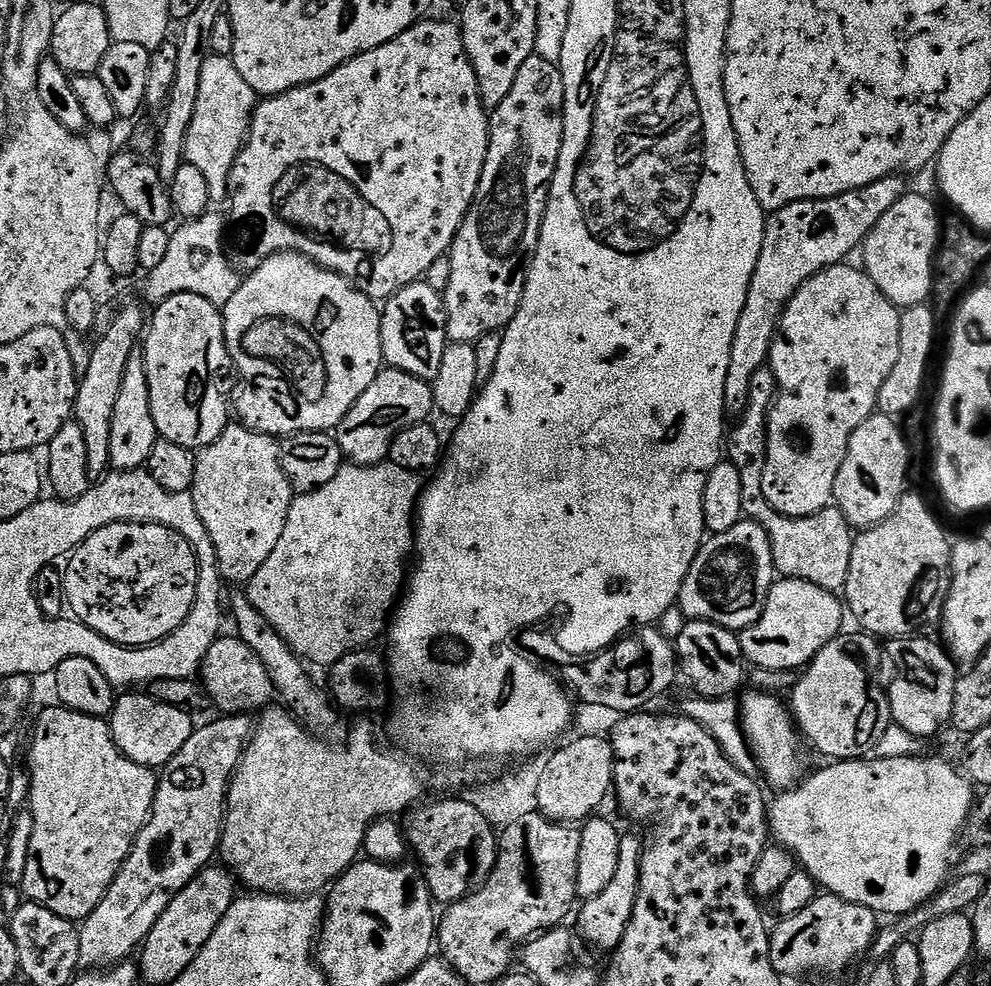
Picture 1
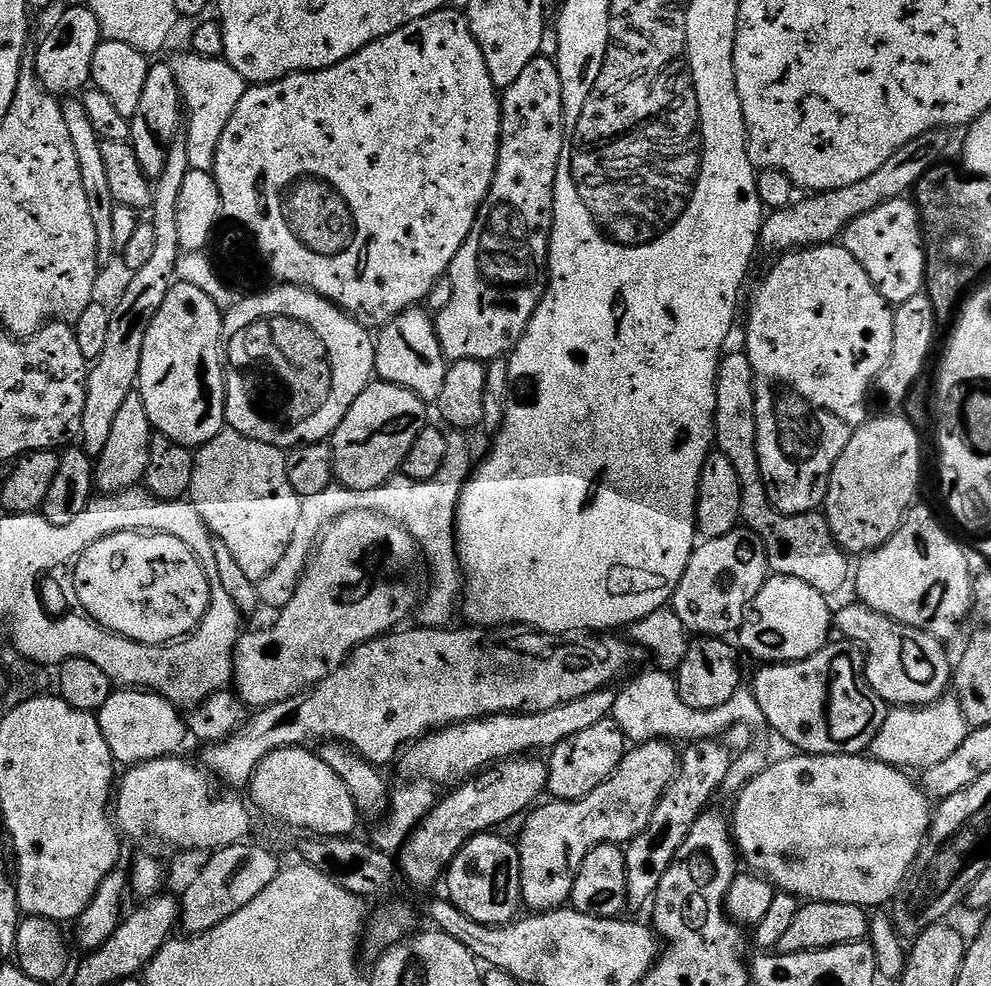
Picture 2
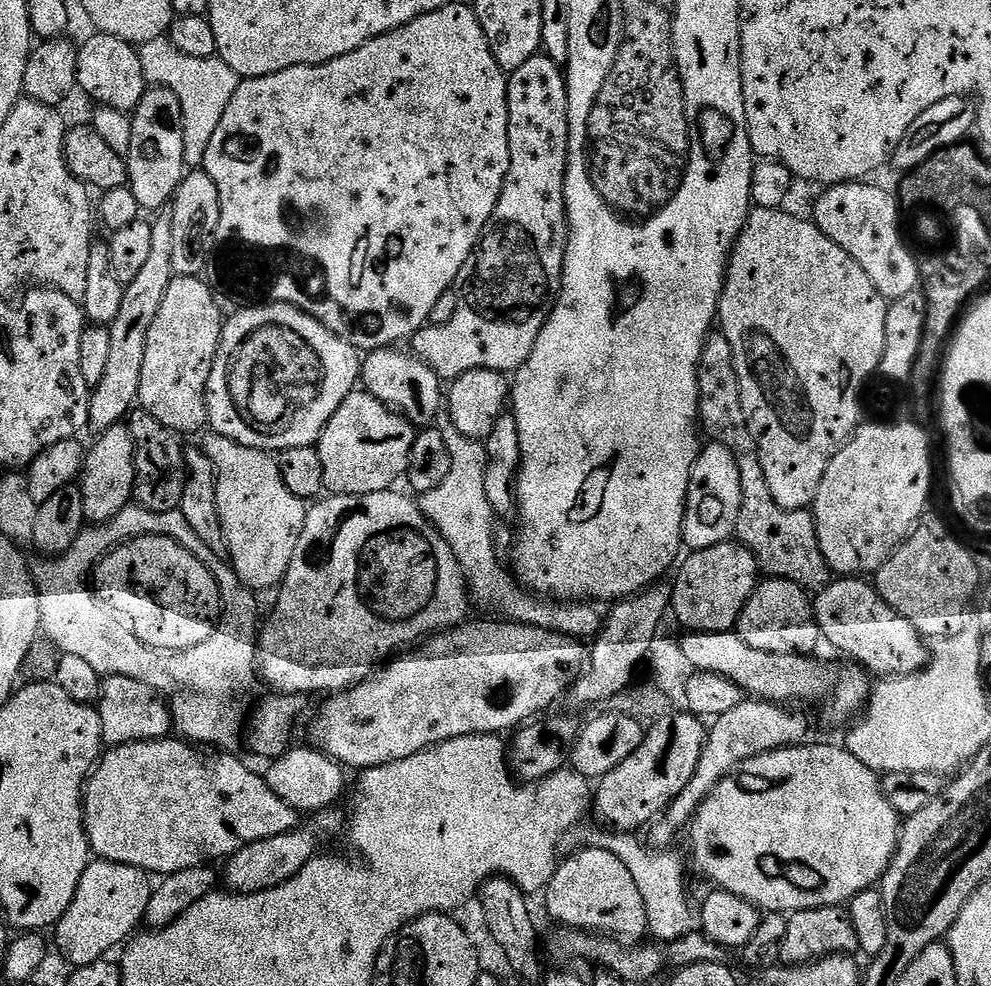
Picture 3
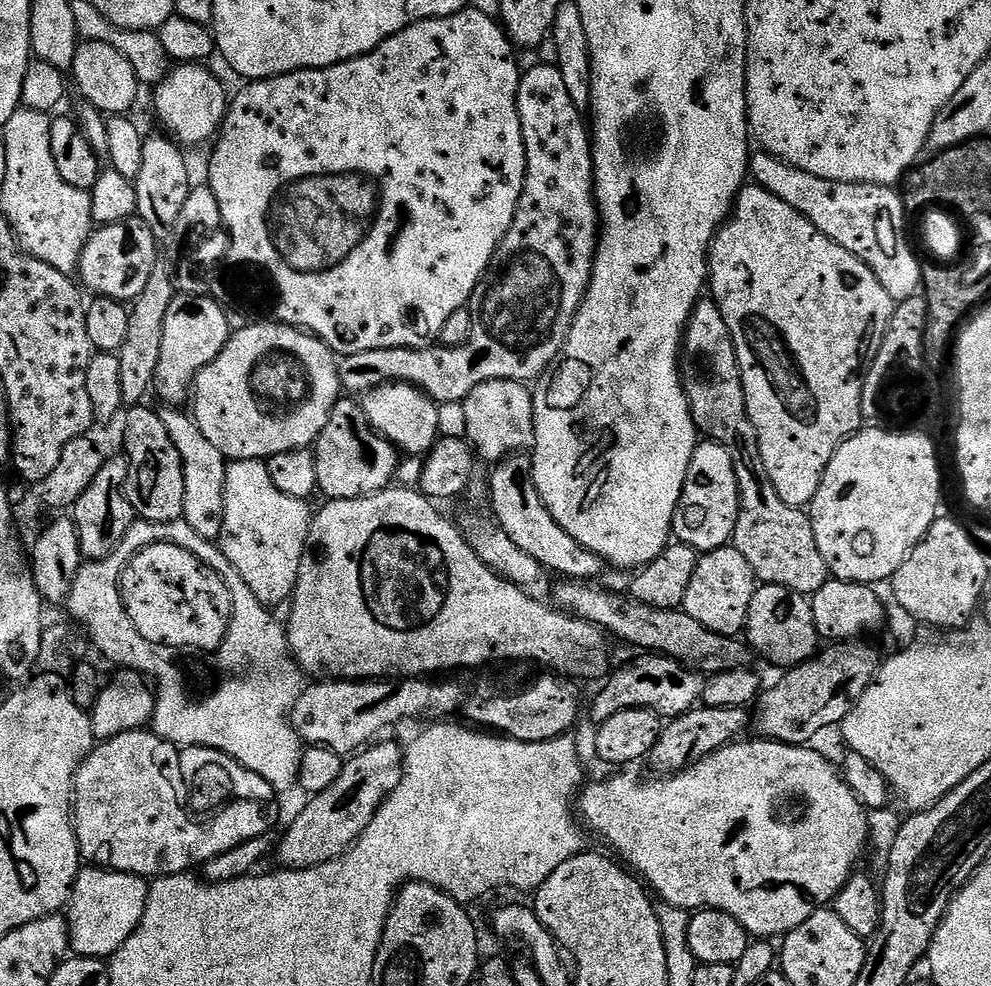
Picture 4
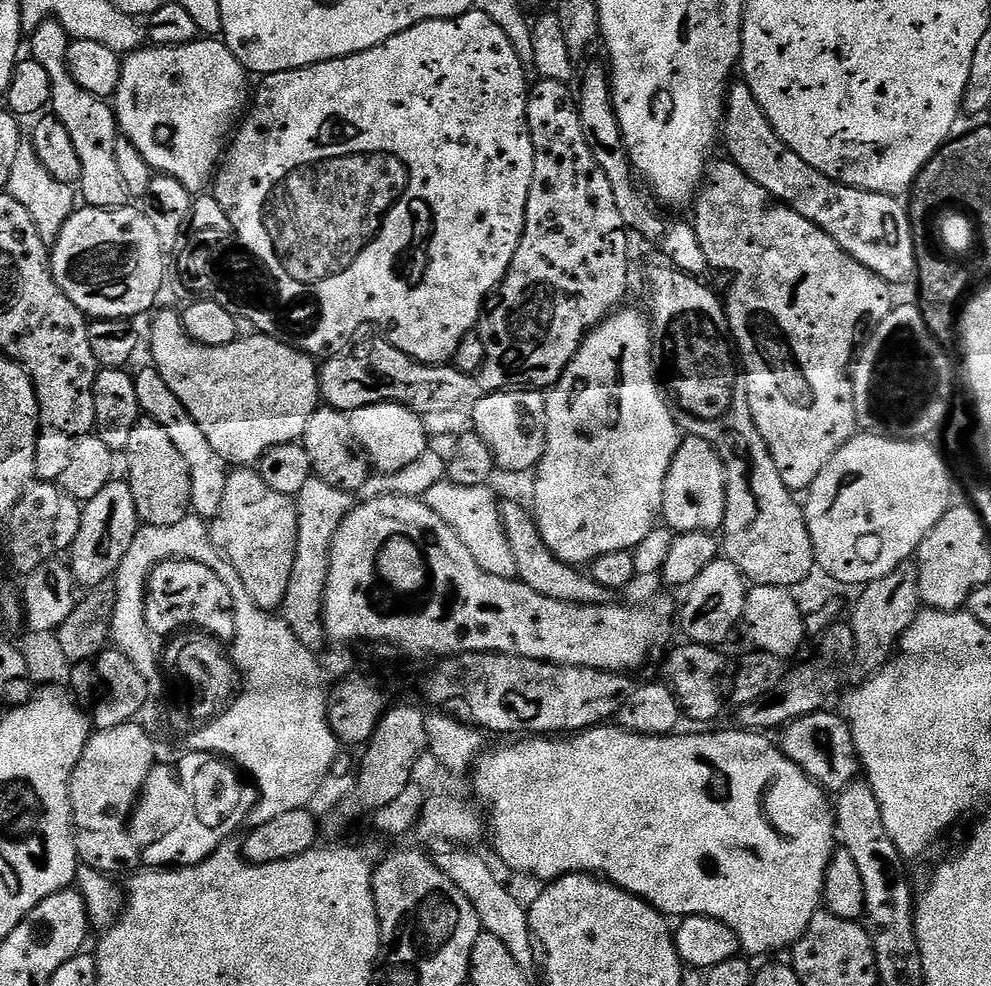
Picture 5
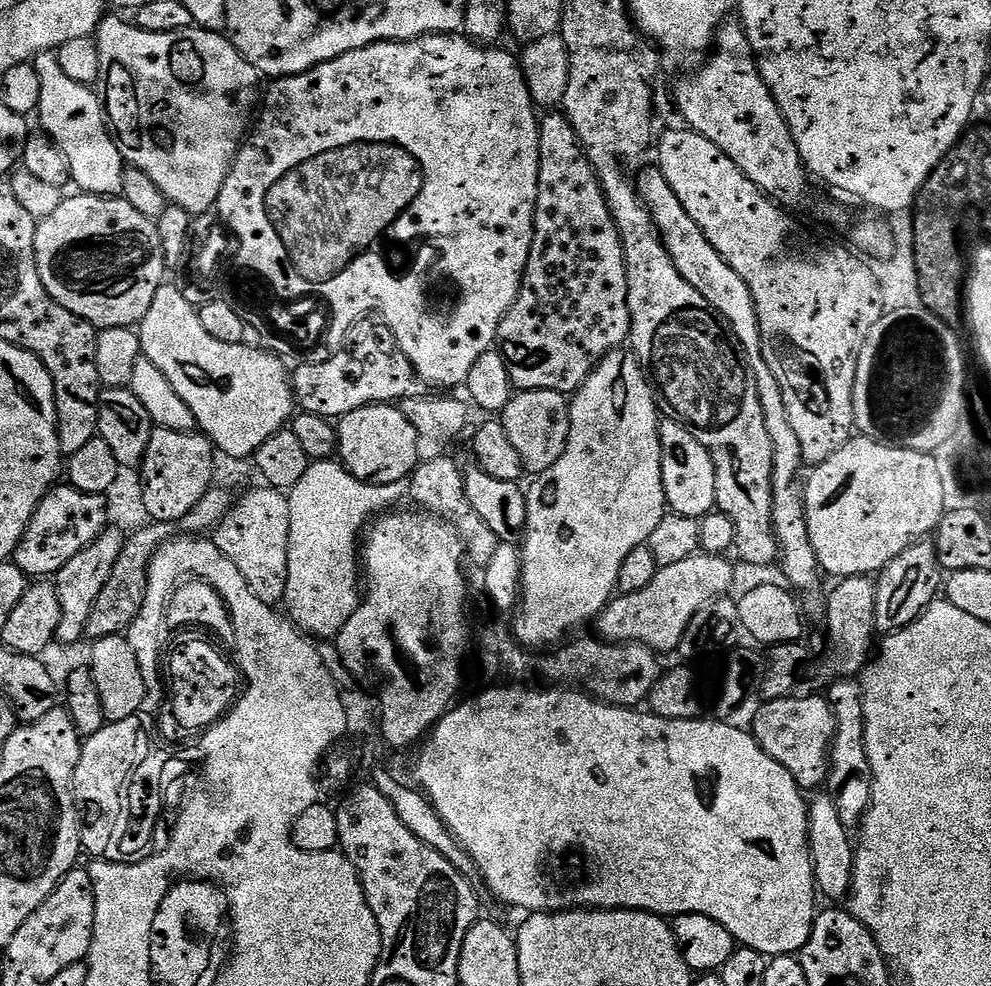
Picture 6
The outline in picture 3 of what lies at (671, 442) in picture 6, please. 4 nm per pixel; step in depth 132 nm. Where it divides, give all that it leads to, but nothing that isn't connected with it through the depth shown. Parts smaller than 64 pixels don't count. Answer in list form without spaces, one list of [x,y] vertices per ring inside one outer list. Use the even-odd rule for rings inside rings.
[[[708,442],[701,447],[696,456],[694,466],[690,470],[690,486],[684,507],[684,538],[683,547],[688,550],[709,548],[719,544],[727,544],[736,536],[738,514],[742,510],[742,478],[738,474],[736,455],[726,446]]]

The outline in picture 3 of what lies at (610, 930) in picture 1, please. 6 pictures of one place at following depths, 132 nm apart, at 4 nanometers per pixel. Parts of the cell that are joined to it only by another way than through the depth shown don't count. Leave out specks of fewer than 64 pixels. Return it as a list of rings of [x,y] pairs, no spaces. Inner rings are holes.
[[[745,698],[734,710],[715,717],[711,721],[704,737],[704,749],[698,758],[698,766],[694,770],[694,778],[686,782],[686,790],[674,798],[674,802],[664,809],[662,815],[647,829],[646,843],[653,850],[668,850],[673,847],[676,835],[683,833],[692,817],[700,809],[701,802],[718,786],[722,778],[732,775],[750,758],[758,758],[767,752],[779,748],[800,746],[809,739],[808,720],[803,711],[789,710],[779,704],[772,704],[768,700]]]

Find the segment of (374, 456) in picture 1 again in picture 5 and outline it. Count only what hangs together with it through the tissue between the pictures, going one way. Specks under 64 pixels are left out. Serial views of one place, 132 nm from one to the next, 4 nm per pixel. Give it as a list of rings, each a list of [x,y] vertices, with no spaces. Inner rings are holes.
[[[327,406],[317,408],[306,426],[302,443],[306,454],[310,454],[310,466],[315,479],[330,482],[330,486],[351,493],[355,493],[356,488],[363,489],[367,485],[370,479],[370,461],[354,434],[349,413]]]

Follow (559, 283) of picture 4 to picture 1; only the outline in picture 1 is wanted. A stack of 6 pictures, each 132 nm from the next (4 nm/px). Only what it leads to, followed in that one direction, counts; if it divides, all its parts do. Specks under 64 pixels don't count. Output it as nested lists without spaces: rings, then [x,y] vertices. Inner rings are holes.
[[[532,55],[522,62],[522,70],[518,70],[518,78],[514,78],[514,87],[510,94],[502,98],[498,107],[491,109],[488,122],[488,149],[486,150],[486,162],[482,166],[482,178],[478,182],[478,190],[474,194],[474,202],[462,222],[462,226],[456,235],[456,241],[451,246],[450,255],[450,286],[442,293],[444,298],[444,309],[448,319],[448,339],[454,344],[475,345],[478,338],[482,338],[491,332],[500,332],[514,318],[518,306],[522,302],[522,290],[526,286],[528,277],[528,261],[532,258],[538,246],[538,238],[542,230],[542,218],[548,205],[548,188],[552,185],[554,170],[558,166],[558,154],[562,150],[562,138],[564,137],[564,79],[559,67],[553,61]]]

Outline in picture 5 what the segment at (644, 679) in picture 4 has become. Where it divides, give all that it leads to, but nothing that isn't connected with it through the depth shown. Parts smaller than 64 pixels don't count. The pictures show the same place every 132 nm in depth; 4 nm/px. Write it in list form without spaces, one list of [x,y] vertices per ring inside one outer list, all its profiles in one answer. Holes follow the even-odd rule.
[[[684,642],[681,648],[673,647],[663,657],[664,664],[663,683],[675,694],[681,709],[692,720],[697,720],[697,725],[708,726],[711,720],[716,720],[724,712],[726,704],[726,685],[730,680],[730,660],[723,656],[719,647],[710,645]]]

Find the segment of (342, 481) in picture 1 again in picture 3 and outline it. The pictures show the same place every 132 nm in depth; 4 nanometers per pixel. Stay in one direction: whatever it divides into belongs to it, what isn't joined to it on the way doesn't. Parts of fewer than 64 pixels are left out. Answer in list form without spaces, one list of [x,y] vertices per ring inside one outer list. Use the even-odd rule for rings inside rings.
[[[442,408],[436,415],[434,425],[445,439],[447,450],[452,455],[450,474],[446,482],[419,497],[424,517],[432,523],[436,533],[448,543],[458,558],[464,579],[468,581],[473,601],[485,604],[492,612],[501,612],[501,617],[531,628],[555,632],[557,636],[570,636],[581,642],[591,641],[599,636],[602,627],[602,612],[588,602],[557,602],[528,591],[511,571],[504,569],[496,553],[496,523],[498,517],[492,511],[490,498],[486,498],[486,462],[488,449],[479,440],[468,440],[458,434],[447,409]]]

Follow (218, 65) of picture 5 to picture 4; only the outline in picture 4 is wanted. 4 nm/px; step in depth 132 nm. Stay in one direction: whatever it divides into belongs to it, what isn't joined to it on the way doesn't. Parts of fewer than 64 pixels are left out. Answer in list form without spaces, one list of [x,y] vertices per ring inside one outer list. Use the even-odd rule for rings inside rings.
[[[182,64],[173,67],[168,75],[155,85],[156,116],[165,133],[181,145],[204,144],[219,133],[228,115],[230,92],[204,64]]]

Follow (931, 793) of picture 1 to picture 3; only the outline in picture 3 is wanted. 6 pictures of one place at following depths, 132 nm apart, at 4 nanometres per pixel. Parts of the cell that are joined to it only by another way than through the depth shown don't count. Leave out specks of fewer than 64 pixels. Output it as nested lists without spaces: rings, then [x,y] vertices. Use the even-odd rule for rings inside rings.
[[[812,743],[779,748],[758,758],[750,758],[745,764],[741,764],[732,775],[722,778],[718,786],[714,786],[712,793],[701,802],[700,809],[692,817],[686,832],[686,837],[688,836],[689,842],[692,843],[691,867],[693,864],[712,883],[712,886],[730,894],[738,894],[738,898],[749,900],[765,913],[791,914],[811,908],[835,908],[847,905],[859,892],[876,888],[883,881],[884,871],[890,866],[892,856],[896,853],[896,845],[900,842],[902,817],[893,810],[890,802],[886,802],[884,793],[880,790],[881,777],[873,772],[870,766],[858,762],[858,758],[854,758],[854,754],[850,754],[847,747],[835,748],[832,744]]]

